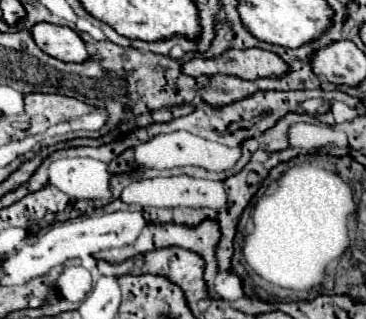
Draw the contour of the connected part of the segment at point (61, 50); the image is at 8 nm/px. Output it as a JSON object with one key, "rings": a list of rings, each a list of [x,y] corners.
{"rings":[[[38,22],[32,26],[30,34],[40,50],[62,62],[84,62],[88,58],[86,44],[68,26]]]}

